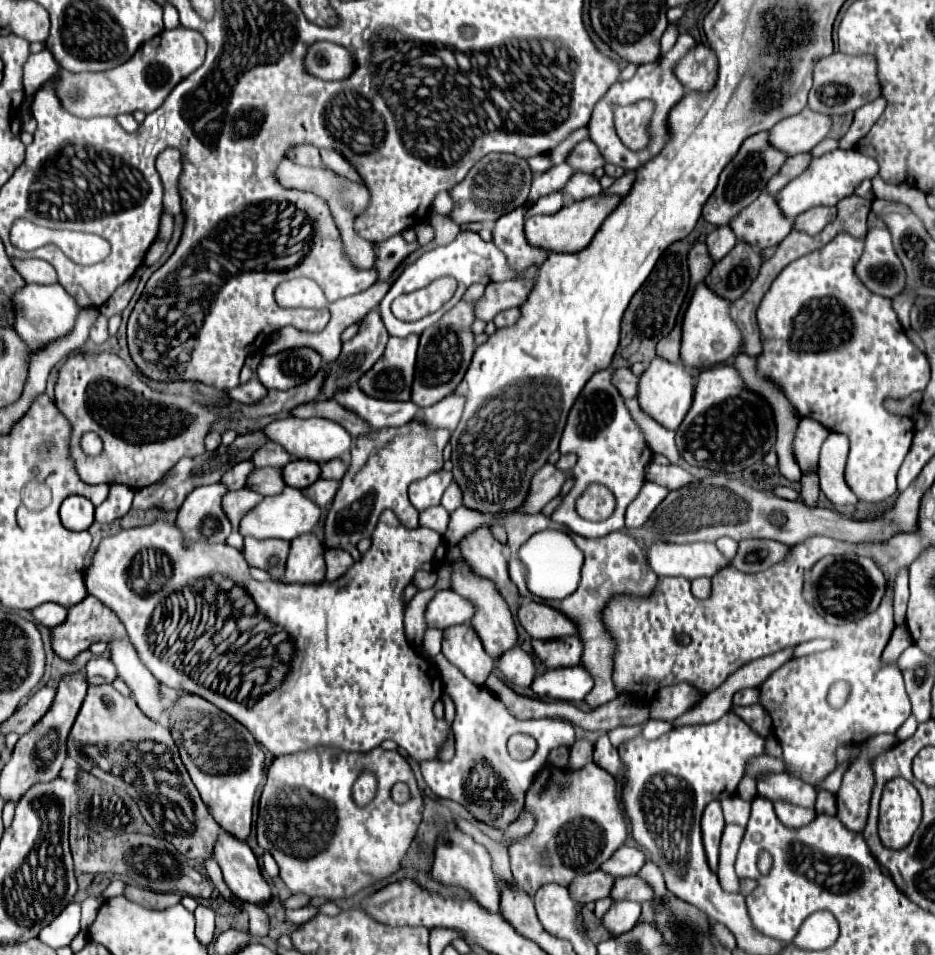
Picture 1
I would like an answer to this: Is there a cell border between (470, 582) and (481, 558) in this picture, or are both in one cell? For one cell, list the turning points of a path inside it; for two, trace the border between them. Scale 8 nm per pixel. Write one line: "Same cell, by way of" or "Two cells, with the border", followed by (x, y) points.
Two cells, with the border (462, 557), (467, 561), (472, 571), (492, 580), (497, 585), (497, 590), (507, 598)

